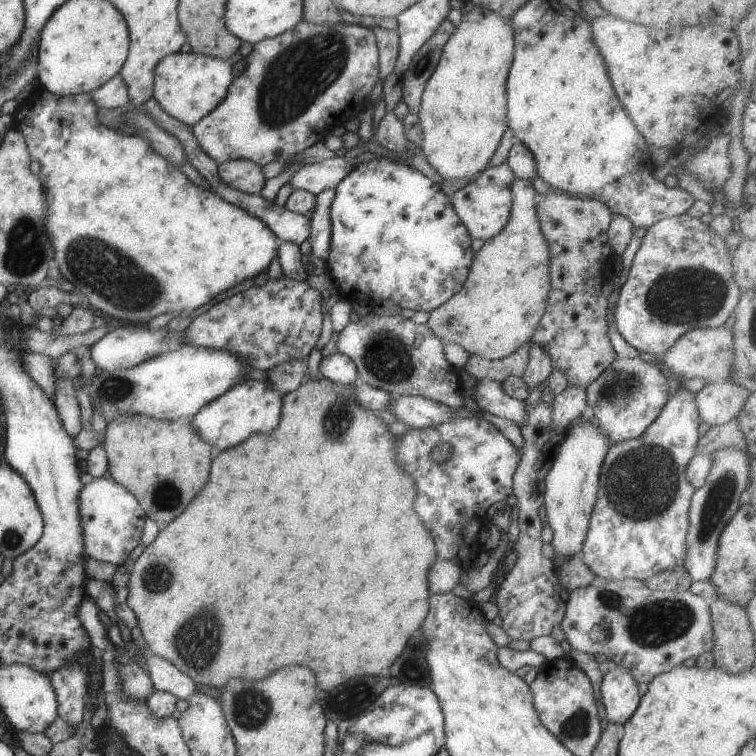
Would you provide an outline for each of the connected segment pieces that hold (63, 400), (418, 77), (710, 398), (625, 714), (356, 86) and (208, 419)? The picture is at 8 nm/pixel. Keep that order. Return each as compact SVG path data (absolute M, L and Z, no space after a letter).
M54 376L54 393L52 394L52 402L56 407L59 418L64 426L65 432L70 437L74 437L82 428L79 421L79 405L75 398L75 385L72 379L67 377Z
M443 19L440 25L425 39L419 50L413 54L406 69L399 75L402 90L400 100L406 104L409 112L417 114L420 98L428 78L437 66L442 46L454 31L454 26L448 19Z
M731 381L707 383L696 392L695 404L700 420L709 426L730 421L741 410L749 393Z
M610 666L602 676L599 694L608 723L625 724L639 704L639 690L631 673L622 666Z
M303 20L299 21L291 30L286 30L273 38L266 38L252 45L251 52L243 57L245 67L241 74L231 81L228 86L227 94L213 107L201 120L198 120L190 129L192 130L194 139L210 159L216 164L231 159L245 159L257 163L260 167L268 162L279 160L285 162L289 158L293 158L297 152L305 150L308 146L318 141L324 141L333 128L342 125L343 122L356 117L363 111L368 101L369 92L373 88L378 78L378 48L376 38L372 29L366 25L352 25L348 23L333 23L328 25L314 25Z
M247 380L228 388L222 395L201 407L189 422L216 452L243 442L250 434L269 434L280 419L281 394L265 380Z

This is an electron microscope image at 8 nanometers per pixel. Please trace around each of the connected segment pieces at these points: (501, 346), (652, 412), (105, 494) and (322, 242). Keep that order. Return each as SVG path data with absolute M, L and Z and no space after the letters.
M517 179L510 182L512 205L509 220L493 238L485 241L470 264L465 282L449 300L441 303L429 312L425 325L444 343L459 344L469 355L479 355L487 360L497 360L511 354L529 342L539 319L546 307L546 298L550 287L548 275L548 244L543 238L536 217L535 199L537 193L529 179Z
M616 357L616 359L605 367L601 374L597 375L586 386L586 403L591 406L593 418L597 426L612 443L628 441L637 438L643 431L659 416L663 405L667 402L668 381L660 373L656 362L648 363L637 357Z
M94 477L81 487L78 494L78 515L84 542L84 554L101 562L116 566L126 560L129 552L140 544L141 530L145 522L144 510L137 499L115 481Z
M334 188L322 190L316 194L314 205L309 212L310 233L308 236L311 245L311 254L321 260L326 260L329 252L329 239L331 234L329 209L334 199Z

